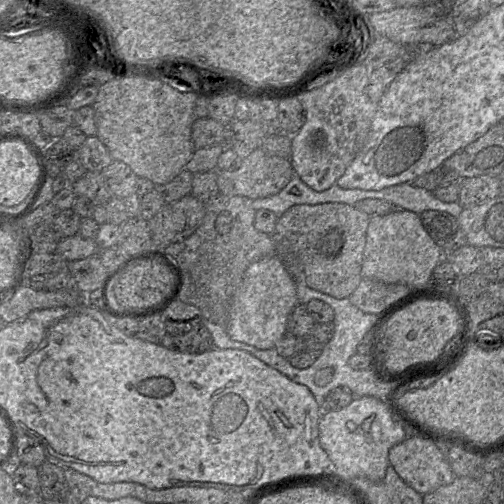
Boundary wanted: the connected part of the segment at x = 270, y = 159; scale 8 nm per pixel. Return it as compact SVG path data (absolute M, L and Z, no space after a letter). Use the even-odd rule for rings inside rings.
M257 148L234 171L216 170L219 192L252 200L278 194L290 182L293 167L289 159L269 155Z

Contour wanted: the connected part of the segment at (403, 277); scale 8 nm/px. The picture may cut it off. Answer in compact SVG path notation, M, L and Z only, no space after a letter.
M394 208L386 215L370 218L363 252L362 278L409 287L423 286L430 281L434 268L443 259L443 249L423 227L420 214Z

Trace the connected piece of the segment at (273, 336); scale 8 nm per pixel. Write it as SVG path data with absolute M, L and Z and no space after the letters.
M277 255L252 263L235 291L226 332L231 339L260 350L273 349L287 332L288 316L297 305L296 282Z

